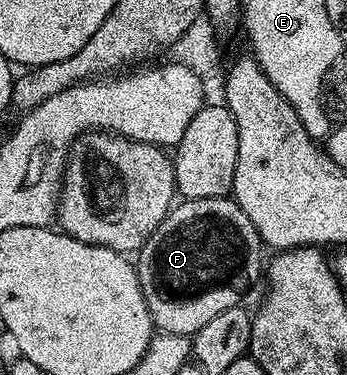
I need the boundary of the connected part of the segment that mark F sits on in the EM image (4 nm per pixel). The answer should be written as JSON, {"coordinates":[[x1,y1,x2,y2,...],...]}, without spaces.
{"coordinates":[[232,196,194,201,185,199,180,203,170,208,163,223,159,223,159,227,141,246,135,257,135,268,143,299,153,317,154,326,162,333,192,335,199,331,199,327,205,326,213,316,219,315,219,311,227,311,227,307,242,304,241,296,248,291,253,276,260,269,262,272,263,242,251,219,247,219,247,215]]}

